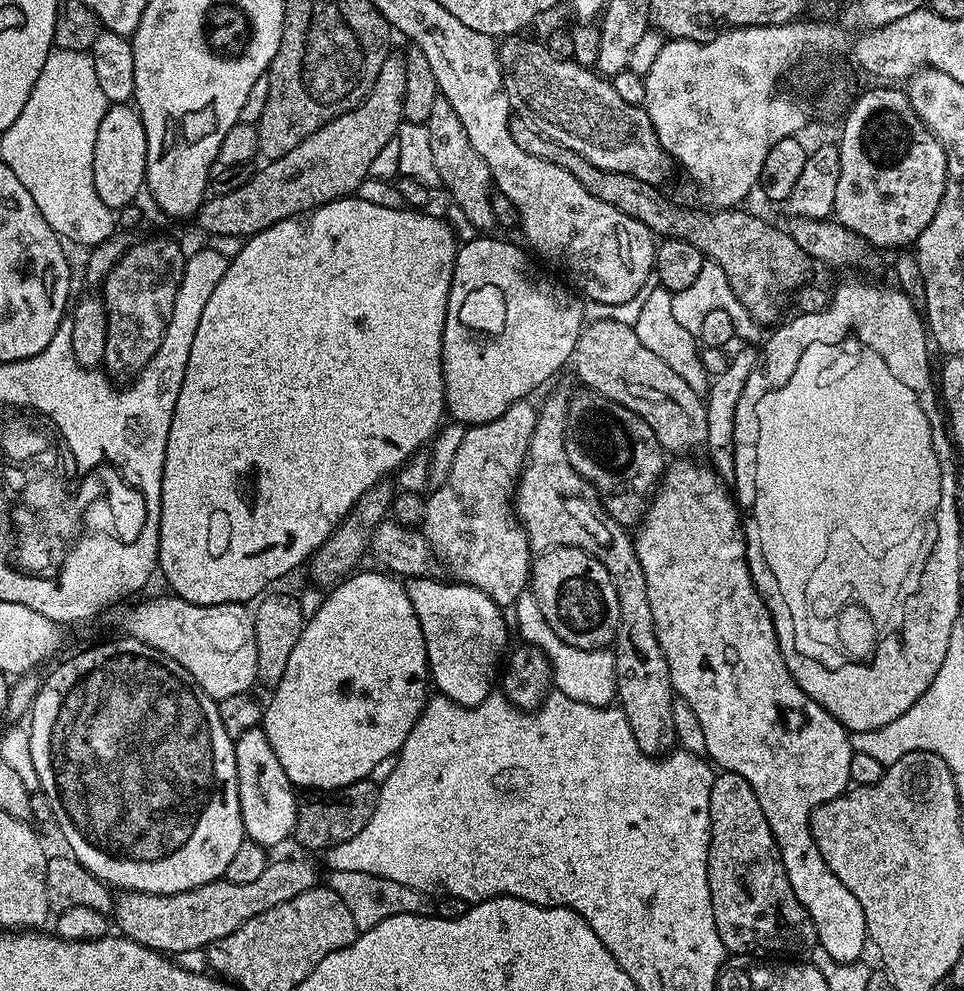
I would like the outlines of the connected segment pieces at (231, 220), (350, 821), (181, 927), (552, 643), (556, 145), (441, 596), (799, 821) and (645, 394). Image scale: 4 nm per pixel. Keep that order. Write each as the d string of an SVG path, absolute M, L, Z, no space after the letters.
M389 53L385 62L382 62L374 86L364 102L336 116L278 159L267 161L266 166L262 169L258 168L242 186L232 188L228 192L215 193L205 199L197 212L196 222L210 234L247 238L280 220L291 219L295 214L300 214L296 212L315 210L330 200L343 199L355 193L359 184L370 174L370 163L374 162L375 155L386 146L388 141L395 139L396 131L404 120L405 92L406 62L401 53Z
M369 778L347 784L335 790L312 790L299 797L296 806L296 831L294 840L304 848L321 848L327 850L349 840L370 822L374 806L378 802L380 789L377 781Z
M273 859L262 870L254 882L242 882L235 884L223 878L212 880L209 884L198 886L194 890L186 890L169 896L158 894L146 894L145 892L121 891L114 900L114 924L128 939L144 944L148 948L155 948L165 954L176 954L172 952L192 952L195 948L207 949L209 944L216 940L226 938L238 926L242 926L250 918L270 910L274 906L282 906L282 902L288 902L290 898L296 898L298 894L317 887L316 868L307 864L304 860L276 860Z
M525 590L524 593L516 599L514 611L516 611L516 624L514 620L514 628L515 631L516 628L520 631L521 637L519 639L523 641L523 643L532 644L536 648L540 648L544 652L544 655L547 656L550 666L552 667L551 683L554 685L555 691L566 694L572 700L577 700L583 704L589 704L590 706L598 706L599 708L607 708L617 699L616 658L607 647L579 648L578 646L568 644L562 638L558 638L558 634L554 634L554 630L546 622L542 610L530 590Z
M527 118L509 119L508 129L514 142L518 142L518 146L526 150L526 154L534 154L570 170L570 174L574 174L574 178L578 178L578 182L582 182L582 186L590 194L594 194L594 198L622 210L622 214L630 214L630 218L645 224L657 237L685 240L698 246L698 250L707 259L715 261L725 271L732 295L740 300L760 326L777 323L780 299L808 276L810 257L802 250L802 246L798 246L798 242L794 242L792 235L783 227L775 228L774 225L767 224L762 217L755 216L752 212L743 212L743 207L712 210L716 212L703 212L700 208L679 208L674 201L667 200L660 193L659 187L642 182L630 174L594 166L594 162L590 162L582 154L544 135Z
M431 575L409 576L403 581L414 614L418 614L422 626L428 675L439 695L450 698L463 708L472 708L493 695L492 679L495 676L497 679L502 657L509 647L510 624L504 621L505 609L480 588L432 579Z
M676 458L676 460L665 467L659 481L658 487L651 493L646 507L642 512L644 521L640 524L640 529L634 532L634 543L636 546L636 557L638 562L642 562L642 574L646 574L646 590L650 594L650 614L654 614L654 626L656 627L656 637L660 643L662 654L668 663L668 673L672 679L673 693L679 699L685 700L693 707L694 713L698 716L698 723L702 734L705 736L705 753L707 759L713 765L719 766L725 772L737 772L742 774L754 786L754 794L758 794L758 802L762 806L762 814L766 814L766 822L770 822L770 830L778 842L778 850L782 854L782 866L786 866L786 878L790 878L790 886L794 894L798 894L798 902L806 906L810 918L814 922L816 939L819 951L830 954L843 964L854 964L861 959L864 952L864 944L869 943L868 927L866 926L866 914L862 914L862 906L858 906L858 898L846 890L836 875L830 870L822 858L822 850L812 837L812 831L808 825L808 819L812 817L812 811L819 804L842 796L850 787L850 758L854 751L850 733L836 717L832 716L816 700L811 700L804 691L798 686L798 682L792 676L791 670L786 666L784 655L780 653L779 640L776 637L772 615L764 600L760 596L760 591L756 588L752 580L752 570L750 567L750 544L746 539L746 532L740 529L741 509L730 491L729 485L720 480L715 469L707 463L699 464L696 458Z
M596 320L585 323L580 329L576 350L572 353L571 363L576 364L576 372L584 383L585 389L594 391L600 396L610 398L613 405L634 410L654 430L660 447L672 454L692 454L695 448L703 449L707 442L707 410L701 393L690 390L654 350L646 350L638 338L631 323L623 324L620 320Z

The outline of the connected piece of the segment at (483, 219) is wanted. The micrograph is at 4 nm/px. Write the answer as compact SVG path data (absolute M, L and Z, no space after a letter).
M438 98L430 110L430 118L426 121L429 130L429 148L433 156L434 166L440 175L440 184L448 187L451 203L462 208L466 217L478 230L488 230L491 224L497 223L496 215L492 209L494 185L490 166L470 146L470 138L466 138L466 126L462 126L462 118L454 114L454 106L443 98Z

